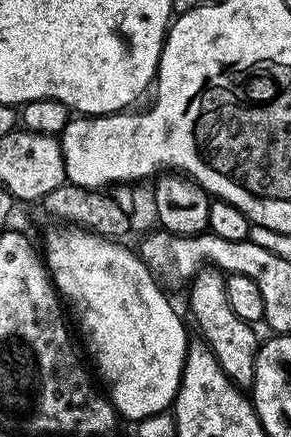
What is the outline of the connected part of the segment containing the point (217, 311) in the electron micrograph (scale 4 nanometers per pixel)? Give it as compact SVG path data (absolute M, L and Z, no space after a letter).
M203 265L188 284L190 290L190 315L198 326L201 342L208 344L216 361L220 361L220 369L224 369L227 377L237 387L250 389L256 377L256 357L260 346L260 338L251 324L245 323L228 301L226 275L218 268Z

